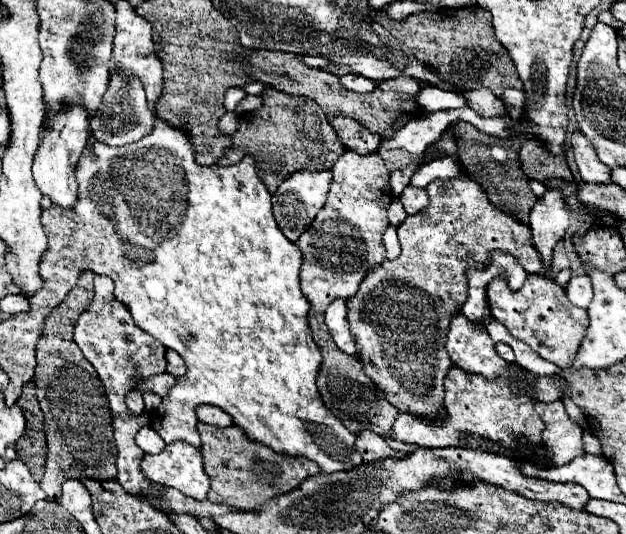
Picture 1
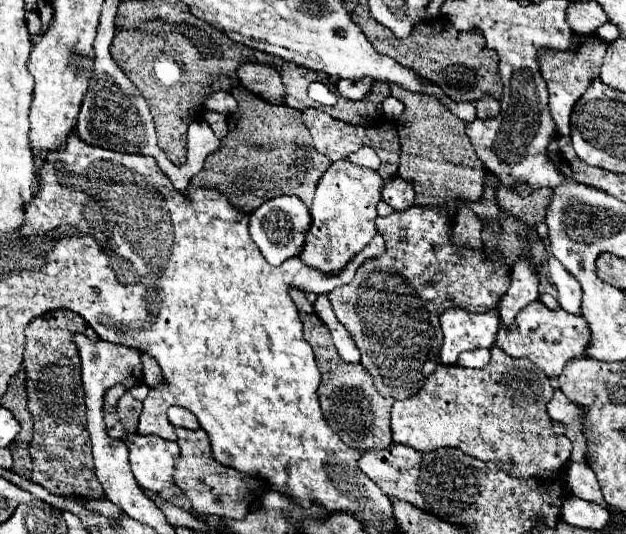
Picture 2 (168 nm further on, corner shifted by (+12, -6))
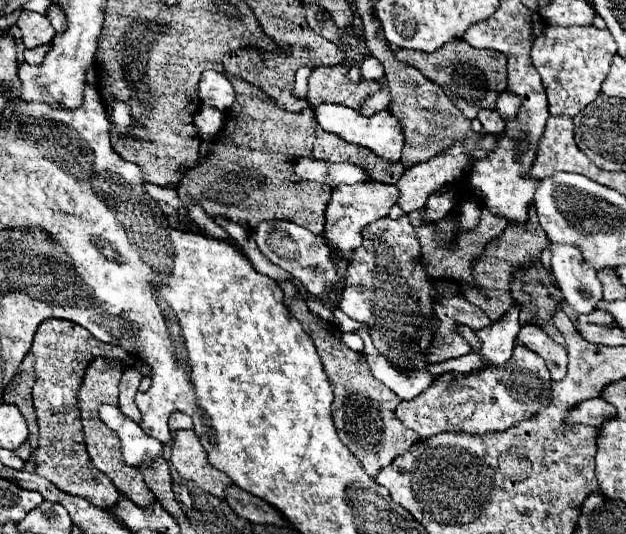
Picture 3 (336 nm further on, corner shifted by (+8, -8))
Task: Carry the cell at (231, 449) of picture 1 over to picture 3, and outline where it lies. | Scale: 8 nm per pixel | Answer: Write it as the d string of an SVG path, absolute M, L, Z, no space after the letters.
M176 431L170 461L176 467L180 479L194 481L204 491L224 499L224 489L230 485L230 481L224 473L216 471L208 463L206 451L202 449L200 439L194 431Z

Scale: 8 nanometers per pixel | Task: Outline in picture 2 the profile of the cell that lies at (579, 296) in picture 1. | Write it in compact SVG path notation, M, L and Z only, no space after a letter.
M548 259L548 269L550 269L550 281L556 285L558 291L558 303L564 311L578 315L580 313L580 299L582 299L582 289L580 283L554 259Z

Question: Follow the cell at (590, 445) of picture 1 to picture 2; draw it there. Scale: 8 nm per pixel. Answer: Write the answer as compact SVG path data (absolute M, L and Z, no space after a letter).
M492 347L490 353L492 361L484 369L466 369L460 365L440 363L416 397L396 401L390 421L392 441L424 453L440 447L458 447L480 461L496 461L496 465L508 469L508 473L516 479L552 477L570 461L572 441L568 441L568 437L554 435L550 427L550 417L546 413L546 403L552 397L550 379L528 359L512 359L500 347Z

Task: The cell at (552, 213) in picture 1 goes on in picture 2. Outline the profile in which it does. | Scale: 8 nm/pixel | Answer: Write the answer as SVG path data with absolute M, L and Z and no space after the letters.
M518 261L512 269L512 285L498 305L500 321L510 325L520 309L536 301L540 297L538 285L540 285L540 273L536 273L536 269L528 265L528 261Z

